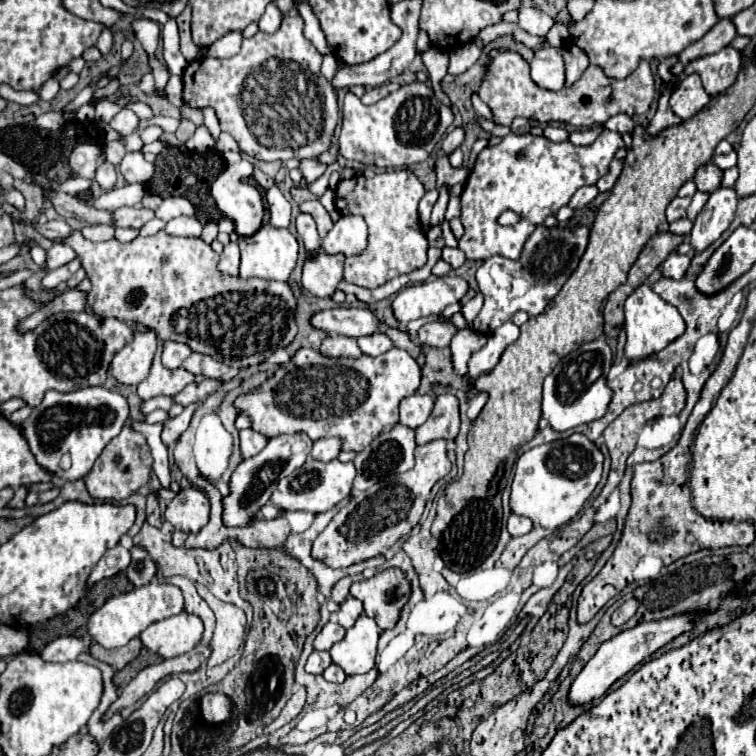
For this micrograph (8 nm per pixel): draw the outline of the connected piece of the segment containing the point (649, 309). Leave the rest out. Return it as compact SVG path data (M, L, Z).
M642 284L638 286L626 300L626 306L624 306L624 314L626 314L626 322L624 322L624 328L626 328L626 346L624 346L624 358L634 364L634 362L640 362L640 360L646 360L646 358L652 358L652 354L658 354L660 350L664 350L668 344L672 344L674 340L678 340L684 332L686 332L686 324L680 316L680 312L664 302L650 286Z

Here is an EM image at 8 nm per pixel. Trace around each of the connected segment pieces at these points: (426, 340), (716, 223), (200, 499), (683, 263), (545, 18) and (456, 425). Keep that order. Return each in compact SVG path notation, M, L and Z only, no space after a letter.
M440 314L438 320L424 324L418 330L420 344L430 346L430 348L448 348L450 340L456 336L458 328L452 324L452 318L446 318Z
M720 186L716 192L710 194L710 200L694 220L694 228L690 234L690 242L694 252L702 252L714 240L728 230L738 206L738 194L734 188Z
M188 486L188 488L182 488L172 498L172 502L164 512L164 518L176 530L198 532L208 522L208 512L210 512L208 496L202 490Z
M672 252L672 254L666 258L664 266L662 266L662 274L668 276L668 278L682 278L682 276L686 274L688 266L690 266L690 256Z
M522 6L518 10L518 26L532 36L546 36L550 32L550 28L554 26L554 20L548 14L544 14L542 10Z
M440 394L428 420L416 428L416 442L426 444L436 438L454 440L460 430L460 410L454 394Z

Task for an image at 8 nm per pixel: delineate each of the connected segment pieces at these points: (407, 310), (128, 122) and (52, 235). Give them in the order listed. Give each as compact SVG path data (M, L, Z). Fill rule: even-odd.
M450 274L442 278L432 278L424 284L400 290L400 294L396 294L392 302L392 310L398 322L406 326L410 320L416 320L420 316L440 314L448 304L460 302L466 292L468 282L460 276Z
M122 108L110 122L110 128L114 128L120 134L132 134L136 130L136 114L128 108Z
M52 220L52 222L46 222L46 224L36 224L36 226L52 242L64 242L74 232L66 220Z

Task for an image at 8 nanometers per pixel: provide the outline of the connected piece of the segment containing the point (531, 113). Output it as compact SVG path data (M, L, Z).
M496 48L488 54L488 64L478 96L492 110L494 124L498 126L510 126L516 116L522 116L540 124L566 122L572 126L590 128L594 124L604 124L610 116L620 112L630 116L644 114L654 100L654 76L650 72L648 60L642 60L638 68L622 80L606 76L600 66L588 66L578 82L574 82L572 86L564 86L558 92L552 92L540 88L530 78L530 64L524 60L522 54Z

